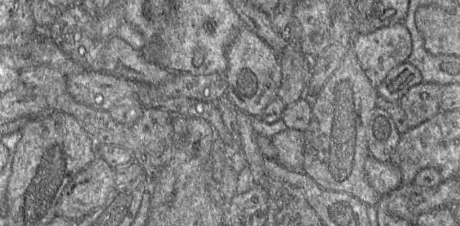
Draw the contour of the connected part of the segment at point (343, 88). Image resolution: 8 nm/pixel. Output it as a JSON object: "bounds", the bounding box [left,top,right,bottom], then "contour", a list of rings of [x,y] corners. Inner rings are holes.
{"bounds":[302,47,379,206],"contour":[[[352,47],[348,49],[338,69],[330,76],[321,92],[311,100],[311,119],[304,132],[304,161],[302,171],[322,189],[347,193],[367,206],[375,205],[379,195],[368,183],[364,164],[368,157],[366,129],[378,98],[374,87],[362,70]]]}

